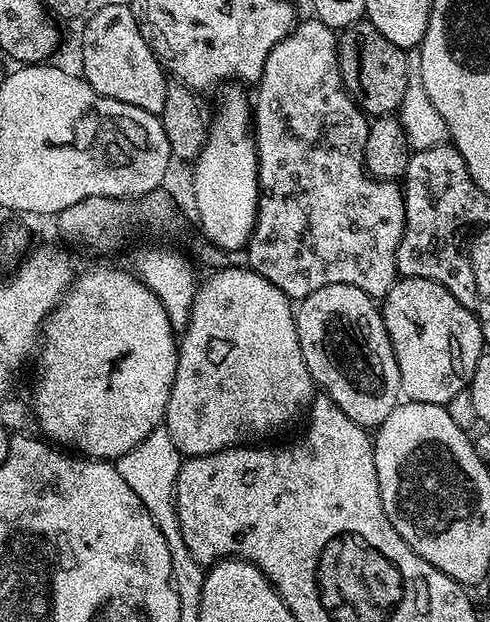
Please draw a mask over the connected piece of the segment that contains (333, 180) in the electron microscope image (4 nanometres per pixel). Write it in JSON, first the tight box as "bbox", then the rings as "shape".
{"bbox":[245,17,405,301],"shape":[[[308,17],[304,23],[303,20],[296,22],[295,28],[284,39],[277,41],[269,57],[265,57],[265,69],[259,78],[257,90],[259,92],[253,95],[253,130],[259,158],[259,208],[255,214],[255,227],[251,231],[251,240],[247,242],[245,248],[246,266],[261,277],[265,277],[265,281],[273,281],[273,285],[277,285],[277,289],[281,289],[281,293],[288,295],[292,301],[309,297],[309,293],[317,293],[317,289],[325,289],[325,285],[330,283],[353,285],[372,299],[383,300],[397,278],[395,254],[401,245],[401,237],[405,229],[403,189],[398,182],[371,178],[367,173],[367,166],[363,164],[369,119],[355,104],[355,100],[343,84],[339,72],[339,44],[336,32],[314,17]]]}

